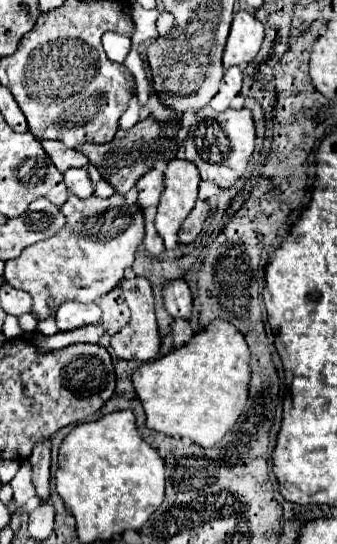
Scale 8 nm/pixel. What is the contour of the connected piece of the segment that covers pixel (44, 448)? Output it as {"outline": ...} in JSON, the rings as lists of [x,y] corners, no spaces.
{"outline":[[[50,440],[36,444],[28,460],[32,464],[32,484],[36,488],[36,496],[40,502],[46,502],[50,496]]]}

